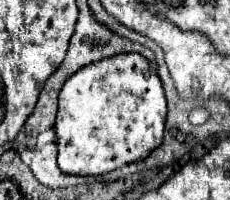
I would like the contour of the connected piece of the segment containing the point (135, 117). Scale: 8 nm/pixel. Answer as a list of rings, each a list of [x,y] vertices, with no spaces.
[[[116,54],[74,72],[60,90],[56,116],[58,166],[66,174],[96,176],[148,158],[162,142],[166,100],[158,74],[142,54]]]

